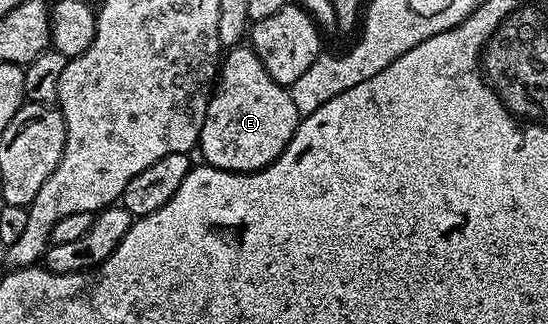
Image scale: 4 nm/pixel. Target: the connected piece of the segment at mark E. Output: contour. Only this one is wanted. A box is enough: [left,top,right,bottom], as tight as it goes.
[198,45,300,174]

